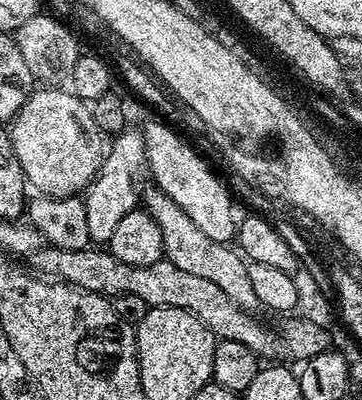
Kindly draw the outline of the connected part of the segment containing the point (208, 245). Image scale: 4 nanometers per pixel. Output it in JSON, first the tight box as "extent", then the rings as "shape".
{"extent":[143,188,259,312],"shape":[[[150,188],[146,194],[144,191],[143,209],[149,213],[151,220],[155,220],[155,224],[159,224],[159,232],[163,232],[165,258],[175,264],[175,268],[183,268],[183,272],[192,272],[203,280],[211,280],[211,284],[216,284],[221,291],[227,292],[227,296],[231,296],[239,308],[250,312],[258,309],[259,296],[255,296],[251,279],[247,276],[249,262],[232,245],[211,240],[211,236],[200,230],[191,221],[191,216],[187,216],[187,212],[183,212],[183,208],[179,208],[179,204],[167,196],[167,192],[156,188]]]}

